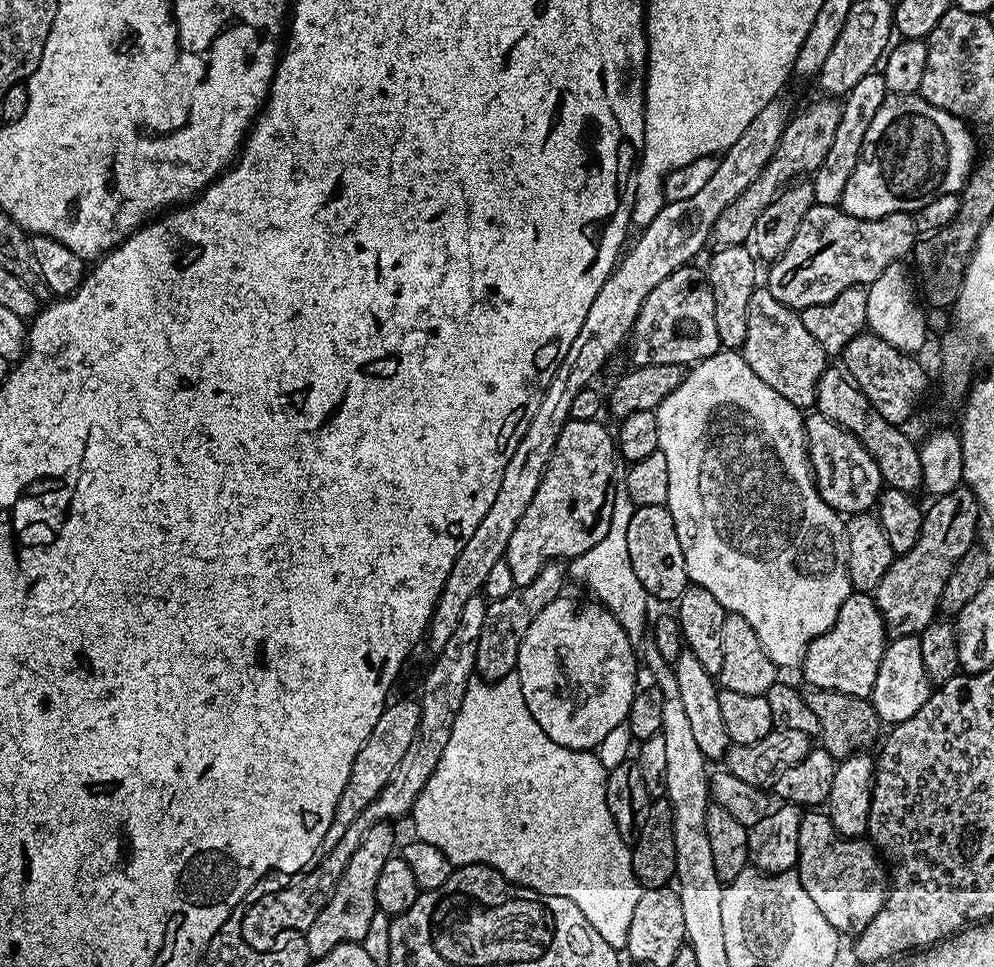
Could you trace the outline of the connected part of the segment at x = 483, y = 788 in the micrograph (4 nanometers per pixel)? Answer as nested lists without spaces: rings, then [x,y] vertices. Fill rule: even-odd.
[[[515,672],[506,674],[500,680],[487,681],[473,678],[468,682],[468,689],[462,698],[462,706],[454,718],[454,730],[450,730],[450,742],[446,742],[446,750],[442,750],[442,758],[438,758],[438,766],[434,774],[430,774],[430,780],[426,786],[422,786],[422,794],[414,802],[410,813],[411,820],[416,821],[415,835],[421,840],[430,842],[430,846],[438,846],[442,854],[454,866],[461,864],[489,864],[494,870],[502,873],[506,879],[513,880],[515,884],[520,884],[524,888],[532,888],[535,892],[542,894],[554,894],[562,898],[570,898],[582,914],[586,914],[586,922],[610,942],[610,946],[617,950],[627,949],[630,938],[630,921],[634,919],[634,910],[638,907],[642,886],[636,880],[636,875],[632,869],[632,849],[620,836],[616,824],[612,821],[610,810],[606,806],[606,782],[608,772],[606,764],[596,757],[597,753],[592,750],[581,750],[578,748],[567,748],[558,746],[534,722],[534,714],[526,706],[526,698],[522,698],[522,682],[516,677]]]

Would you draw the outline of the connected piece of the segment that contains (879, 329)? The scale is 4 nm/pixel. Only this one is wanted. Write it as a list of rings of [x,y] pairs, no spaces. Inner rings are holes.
[[[904,262],[886,266],[886,270],[878,274],[876,281],[867,285],[866,318],[871,335],[890,342],[890,346],[900,352],[916,354],[928,340],[928,320],[924,317],[925,305],[918,299],[918,288],[914,283],[913,273],[910,268],[908,273],[907,267],[909,268],[909,265]]]

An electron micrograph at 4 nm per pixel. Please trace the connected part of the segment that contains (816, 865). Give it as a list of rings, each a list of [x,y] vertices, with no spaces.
[[[808,810],[800,817],[798,826],[798,875],[806,894],[814,901],[814,906],[822,910],[826,922],[834,926],[841,934],[859,934],[864,927],[882,910],[886,895],[886,876],[884,880],[884,868],[880,865],[881,857],[877,849],[864,838],[845,838],[840,836],[830,822],[827,811]]]

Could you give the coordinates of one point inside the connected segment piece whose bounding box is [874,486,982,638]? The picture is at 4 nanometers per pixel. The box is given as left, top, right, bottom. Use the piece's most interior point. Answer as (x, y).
(908, 597)

